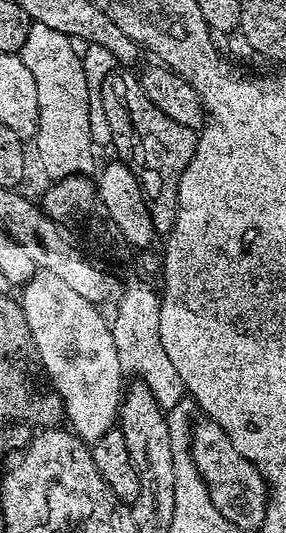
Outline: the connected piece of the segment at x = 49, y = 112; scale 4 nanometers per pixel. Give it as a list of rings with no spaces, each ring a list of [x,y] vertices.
[[[31,23],[28,30],[28,42],[24,42],[20,53],[24,66],[32,70],[32,78],[36,78],[36,98],[40,102],[40,118],[38,132],[32,141],[33,147],[38,147],[38,160],[42,168],[57,182],[67,176],[81,176],[95,171],[94,153],[89,132],[89,92],[85,81],[84,66],[79,49],[74,49],[75,41],[49,26]]]

